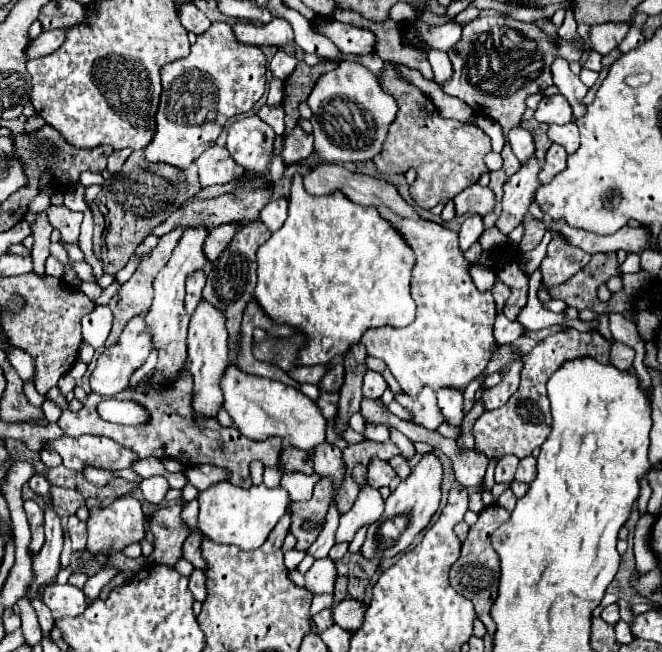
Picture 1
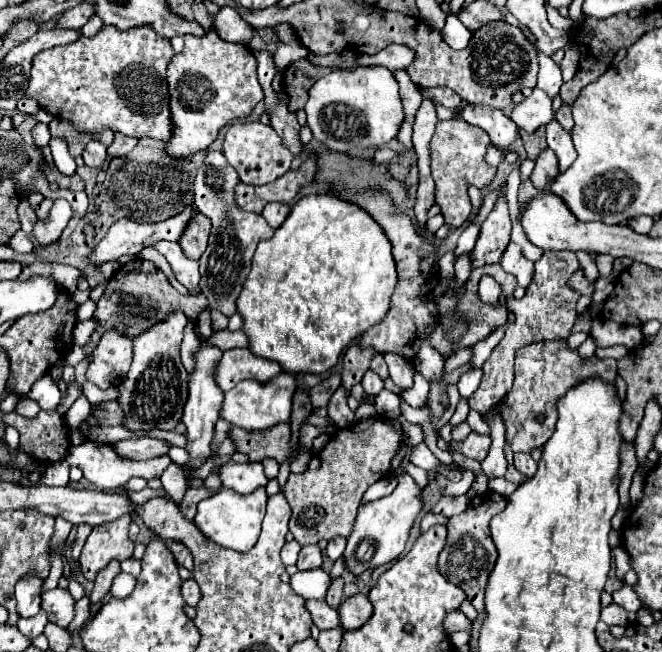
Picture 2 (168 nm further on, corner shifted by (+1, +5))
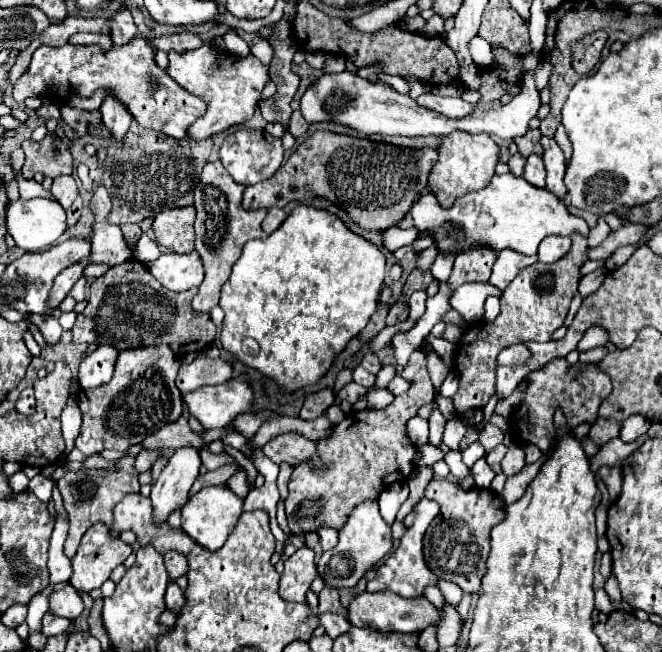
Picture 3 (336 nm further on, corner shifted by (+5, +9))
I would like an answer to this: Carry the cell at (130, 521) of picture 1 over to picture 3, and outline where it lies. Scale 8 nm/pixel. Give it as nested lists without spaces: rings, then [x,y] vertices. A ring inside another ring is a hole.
[[[95,524],[85,532],[77,554],[71,560],[71,586],[77,592],[91,592],[95,588],[101,588],[111,572],[123,564],[131,552],[131,546],[119,538],[113,538],[103,524]]]

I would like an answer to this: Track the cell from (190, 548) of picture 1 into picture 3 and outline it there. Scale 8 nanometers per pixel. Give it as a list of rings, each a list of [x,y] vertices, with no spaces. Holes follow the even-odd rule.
[[[167,552],[163,556],[163,560],[165,560],[165,568],[169,572],[169,580],[171,582],[177,580],[179,576],[187,574],[187,558],[183,554],[179,554],[179,552]]]

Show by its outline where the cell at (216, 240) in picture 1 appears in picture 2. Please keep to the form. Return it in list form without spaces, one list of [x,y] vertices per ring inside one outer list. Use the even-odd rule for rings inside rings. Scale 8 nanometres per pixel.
[[[201,212],[193,216],[193,220],[189,222],[185,234],[179,240],[183,252],[189,258],[193,258],[193,260],[201,258],[201,254],[205,252],[205,244],[209,240],[209,228],[211,228],[211,220],[207,216],[203,216]]]

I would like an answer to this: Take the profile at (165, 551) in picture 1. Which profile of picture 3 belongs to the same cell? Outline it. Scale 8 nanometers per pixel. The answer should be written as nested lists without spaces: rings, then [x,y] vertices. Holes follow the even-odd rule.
[[[225,464],[225,466],[217,468],[217,470],[213,470],[213,472],[201,474],[201,476],[195,480],[193,488],[191,488],[191,496],[197,494],[197,492],[199,492],[201,488],[205,488],[205,486],[225,486],[227,480],[229,480],[235,472],[237,472],[237,466],[235,466],[235,464]]]

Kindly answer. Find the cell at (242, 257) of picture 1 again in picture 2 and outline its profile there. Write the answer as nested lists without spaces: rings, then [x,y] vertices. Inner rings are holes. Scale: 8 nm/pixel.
[[[207,152],[203,166],[195,176],[195,204],[197,210],[211,218],[213,228],[209,236],[209,246],[201,256],[201,282],[199,288],[207,296],[209,306],[217,308],[225,316],[233,316],[237,312],[237,296],[241,294],[241,286],[245,284],[251,268],[251,258],[261,240],[269,240],[273,236],[273,228],[265,222],[261,214],[249,214],[239,210],[233,204],[233,188],[239,182],[237,172],[233,172],[231,164],[225,160],[223,152]]]

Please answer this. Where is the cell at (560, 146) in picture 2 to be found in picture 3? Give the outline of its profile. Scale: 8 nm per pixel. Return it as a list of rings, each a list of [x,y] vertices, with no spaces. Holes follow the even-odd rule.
[[[543,136],[541,138],[541,146],[545,150],[543,154],[543,162],[545,162],[545,170],[547,170],[547,190],[553,192],[555,196],[559,196],[559,200],[565,198],[567,190],[565,190],[565,184],[563,184],[563,176],[565,176],[565,156],[561,152],[561,148],[557,146],[557,142],[553,138],[547,138]]]

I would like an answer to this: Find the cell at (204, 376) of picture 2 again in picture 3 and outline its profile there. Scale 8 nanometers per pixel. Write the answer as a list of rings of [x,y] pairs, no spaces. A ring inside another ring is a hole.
[[[177,448],[163,468],[157,482],[151,486],[153,522],[163,524],[167,516],[181,508],[189,500],[189,490],[199,476],[199,450],[197,448]]]

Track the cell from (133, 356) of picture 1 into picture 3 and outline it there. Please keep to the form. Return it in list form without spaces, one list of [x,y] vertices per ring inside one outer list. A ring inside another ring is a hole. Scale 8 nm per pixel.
[[[99,346],[95,352],[91,352],[79,364],[79,372],[77,372],[79,386],[87,390],[87,388],[97,388],[101,384],[107,384],[107,380],[113,376],[117,354],[119,352],[111,346]]]

